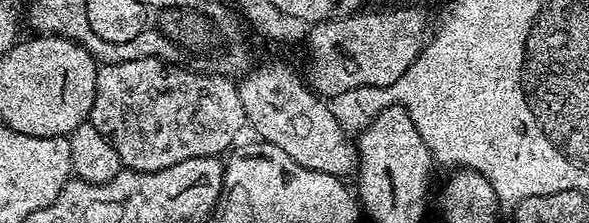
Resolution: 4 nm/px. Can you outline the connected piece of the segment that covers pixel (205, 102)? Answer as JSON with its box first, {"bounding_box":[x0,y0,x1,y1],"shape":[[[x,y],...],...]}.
{"bounding_box":[88,56,246,172],"shape":[[[148,56],[147,58],[139,58],[138,60],[124,60],[118,64],[102,63],[97,69],[97,81],[95,82],[95,102],[91,106],[91,114],[88,118],[88,123],[95,126],[95,130],[99,130],[99,134],[103,134],[103,138],[107,138],[107,142],[111,142],[111,146],[115,146],[115,154],[119,154],[122,165],[131,172],[154,172],[155,170],[167,170],[167,166],[175,166],[179,162],[187,162],[187,158],[203,158],[204,156],[221,156],[228,153],[230,149],[238,143],[237,135],[240,134],[241,128],[246,127],[245,115],[243,114],[243,102],[239,102],[239,90],[237,84],[228,76],[214,76],[212,72],[199,72],[192,67],[180,68],[182,65],[177,62],[170,62],[168,60],[158,60],[155,56]]]}

